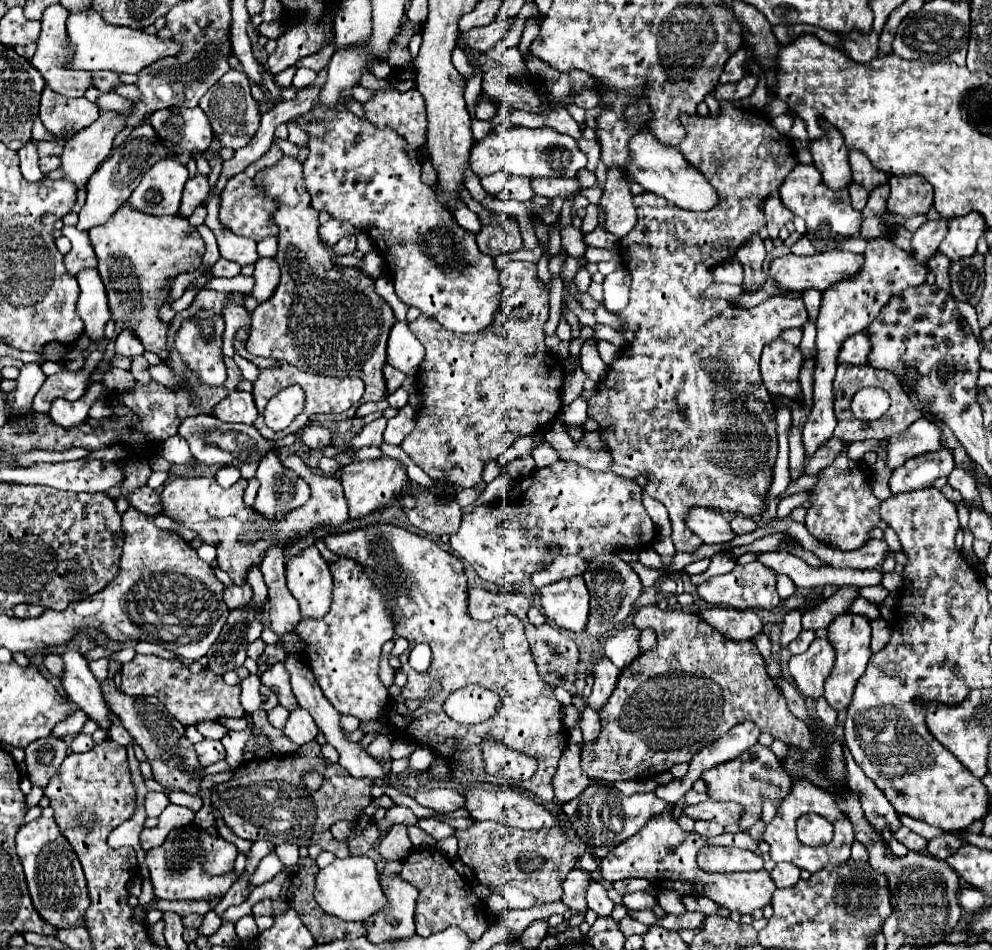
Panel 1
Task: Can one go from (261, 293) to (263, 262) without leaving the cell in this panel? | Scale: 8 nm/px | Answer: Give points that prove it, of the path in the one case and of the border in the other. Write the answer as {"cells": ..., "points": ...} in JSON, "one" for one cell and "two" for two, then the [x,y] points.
{"cells":"one","points":[[263,278]]}

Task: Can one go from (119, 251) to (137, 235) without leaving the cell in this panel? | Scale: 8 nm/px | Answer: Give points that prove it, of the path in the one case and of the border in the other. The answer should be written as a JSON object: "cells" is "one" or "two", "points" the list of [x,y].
{"cells":"one","points":[[128,243]]}

